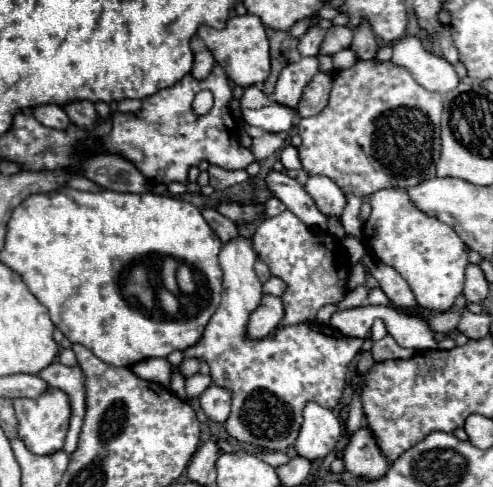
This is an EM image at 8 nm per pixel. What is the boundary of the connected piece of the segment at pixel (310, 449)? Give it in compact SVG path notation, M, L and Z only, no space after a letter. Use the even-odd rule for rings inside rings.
M309 402L303 410L303 426L301 426L301 436L297 438L295 442L295 450L299 456L311 460L311 462L317 462L317 460L323 460L327 454L331 454L337 446L337 442L341 440L343 436L343 428L341 428L341 422L339 418L315 404L315 402Z

